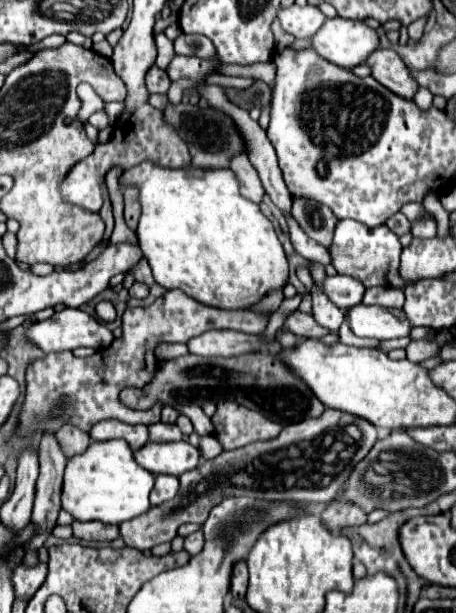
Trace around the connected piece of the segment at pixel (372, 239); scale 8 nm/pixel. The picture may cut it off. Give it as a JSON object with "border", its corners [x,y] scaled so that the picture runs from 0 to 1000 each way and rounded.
{"border":[[[772,357],[741,361],[741,367],[732,374],[728,400],[719,403],[728,432],[737,436],[741,449],[768,449],[776,455],[789,455],[789,462],[803,471],[825,468],[825,465],[886,471],[890,465],[899,465],[877,449],[877,426],[873,426],[877,409],[882,409],[882,400],[873,393],[873,383],[864,383],[846,367],[811,374],[798,364],[785,364]]]}

